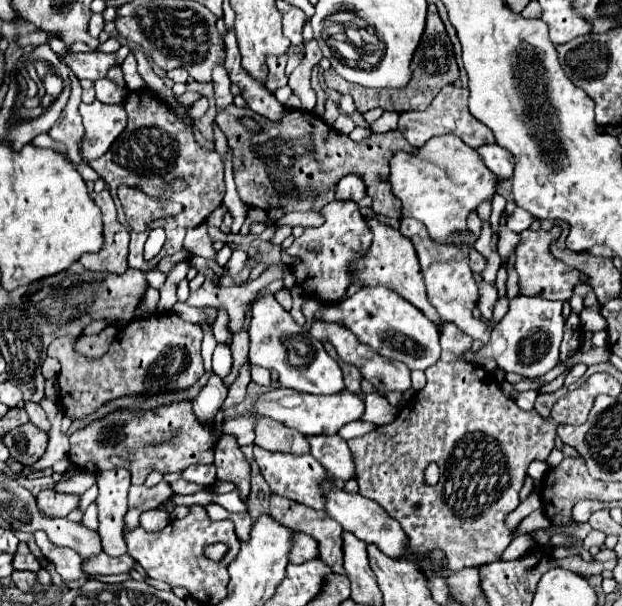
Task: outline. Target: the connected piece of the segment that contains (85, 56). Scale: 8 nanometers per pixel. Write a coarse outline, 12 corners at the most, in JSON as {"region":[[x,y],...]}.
{"region":[[128,48],[114,54],[64,54],[74,76],[98,80],[126,58]]}

